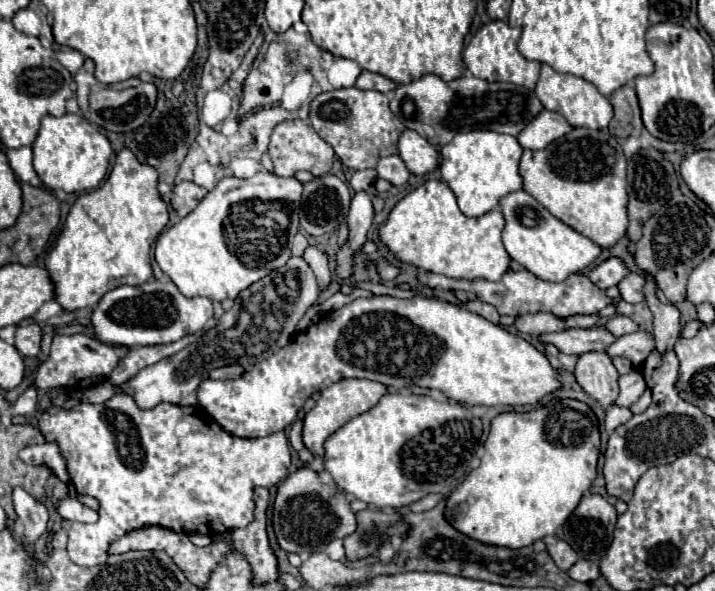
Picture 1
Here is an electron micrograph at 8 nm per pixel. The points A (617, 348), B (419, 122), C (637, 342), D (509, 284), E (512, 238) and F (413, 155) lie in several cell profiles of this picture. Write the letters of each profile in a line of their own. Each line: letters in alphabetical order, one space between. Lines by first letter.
A C
B
D
E
F

